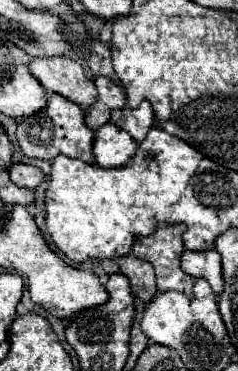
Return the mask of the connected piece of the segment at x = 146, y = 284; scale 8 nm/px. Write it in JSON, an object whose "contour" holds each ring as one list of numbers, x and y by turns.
{"contour":[[128,254,122,258,116,258,116,264,120,266,120,272,128,276,132,292,142,302,150,302,150,298,154,298,158,290,156,290,156,280,154,280,154,268,148,264,148,260]]}

